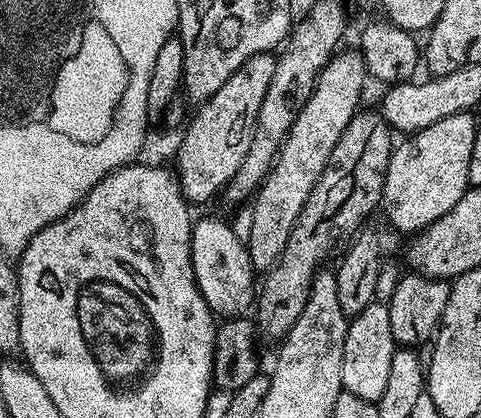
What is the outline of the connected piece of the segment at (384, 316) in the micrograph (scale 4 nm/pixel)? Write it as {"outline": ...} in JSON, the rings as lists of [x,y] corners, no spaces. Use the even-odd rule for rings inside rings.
{"outline":[[[373,302],[370,306],[366,306],[366,310],[362,310],[362,314],[351,317],[348,322],[346,346],[342,350],[343,391],[358,394],[358,398],[366,398],[373,402],[380,400],[386,391],[386,382],[390,378],[390,358],[394,358],[397,347],[394,334],[390,330],[390,310],[387,303]]]}

